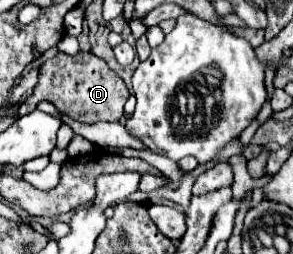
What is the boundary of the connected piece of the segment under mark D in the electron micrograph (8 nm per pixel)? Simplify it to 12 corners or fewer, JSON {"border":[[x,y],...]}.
{"border":[[93,53],[41,65],[41,99],[81,123],[117,123],[127,85]]}

